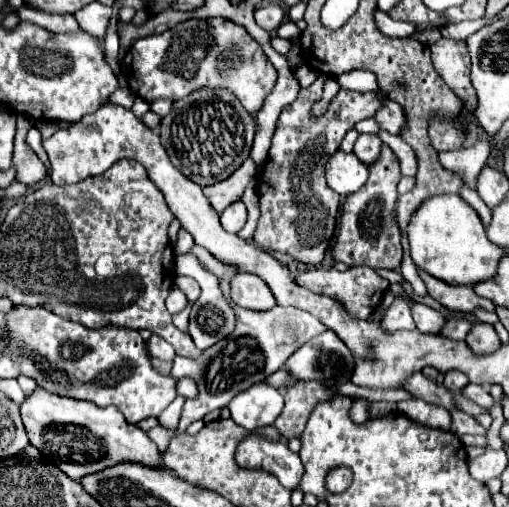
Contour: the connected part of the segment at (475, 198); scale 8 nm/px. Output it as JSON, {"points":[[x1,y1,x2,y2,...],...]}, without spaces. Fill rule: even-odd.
{"points":[[465,186,462,188,462,190,459,192,459,195,476,210,477,214,479,215,483,225,487,227,491,222,491,210,488,208,488,206,483,202,483,200,480,198,478,193]]}

